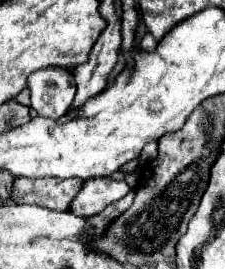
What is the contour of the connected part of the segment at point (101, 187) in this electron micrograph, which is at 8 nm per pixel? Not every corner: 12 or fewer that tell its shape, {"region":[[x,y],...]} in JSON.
{"region":[[89,179],[71,213],[91,217],[129,193],[125,181]]}

